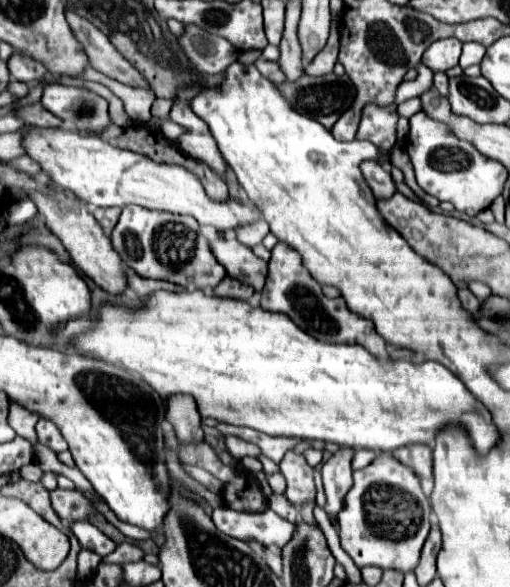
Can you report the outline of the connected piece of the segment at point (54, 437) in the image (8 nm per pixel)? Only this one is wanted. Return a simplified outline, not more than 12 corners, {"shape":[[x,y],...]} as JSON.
{"shape":[[45,417],[37,423],[43,445],[55,453],[67,451],[59,427]]}

